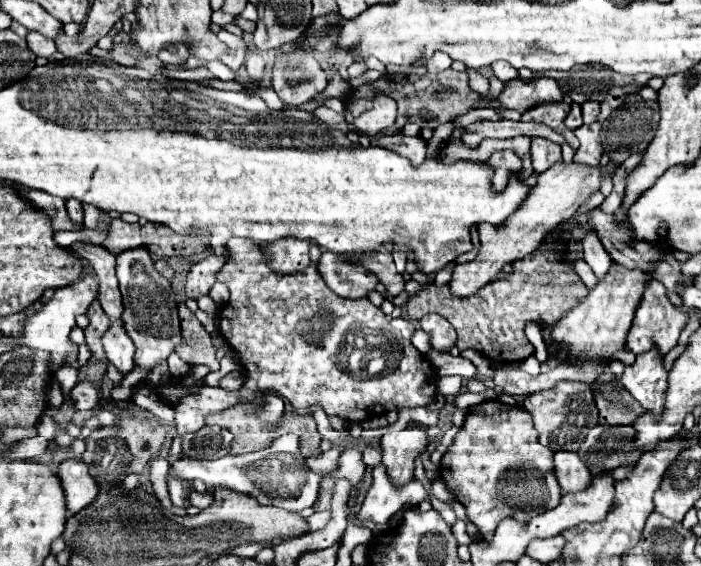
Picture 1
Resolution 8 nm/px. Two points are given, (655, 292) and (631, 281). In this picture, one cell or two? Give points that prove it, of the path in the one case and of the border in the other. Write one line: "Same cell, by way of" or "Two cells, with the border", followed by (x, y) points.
Two cells, with the border (623, 351), (623, 343), (628, 330), (631, 328), (643, 295), (645, 295), (646, 286), (653, 279)

